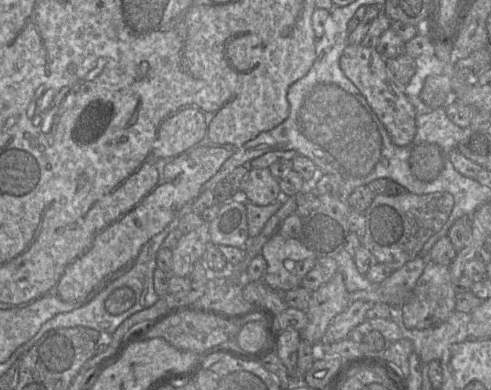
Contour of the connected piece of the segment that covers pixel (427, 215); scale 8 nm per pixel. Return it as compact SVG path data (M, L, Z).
M409 192L397 196L376 195L363 212L366 220L361 243L376 258L393 271L422 254L425 243L439 232L449 219L454 207L454 197L449 192L417 195Z

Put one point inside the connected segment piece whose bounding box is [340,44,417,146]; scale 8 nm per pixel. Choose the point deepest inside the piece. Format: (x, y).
(364, 66)

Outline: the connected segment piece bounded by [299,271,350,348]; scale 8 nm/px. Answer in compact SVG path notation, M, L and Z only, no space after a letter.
M337 271L327 283L311 293L306 310L308 322L299 331L300 340L305 340L318 348L331 321L349 305L350 293L346 288L344 276Z

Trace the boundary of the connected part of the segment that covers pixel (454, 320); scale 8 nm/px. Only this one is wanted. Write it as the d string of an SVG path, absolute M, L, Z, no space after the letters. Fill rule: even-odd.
M395 307L391 319L397 323L405 338L413 343L413 351L424 364L432 360L440 360L444 351L467 337L471 313L455 310L444 322L434 324L425 329L407 328L401 316L401 307Z

